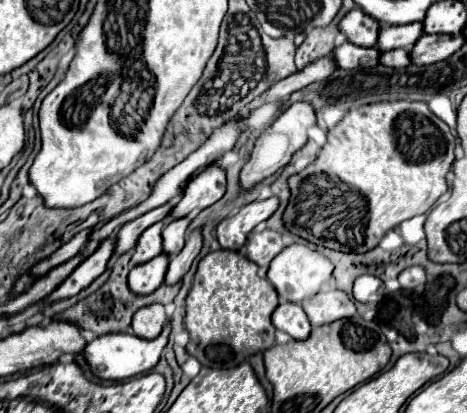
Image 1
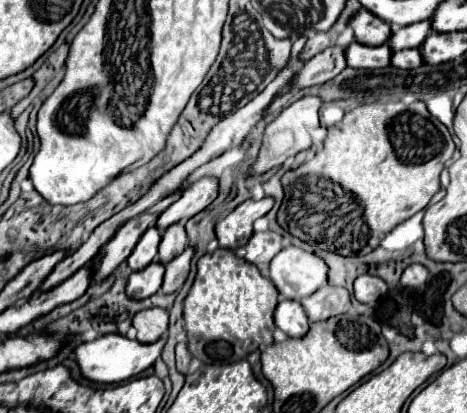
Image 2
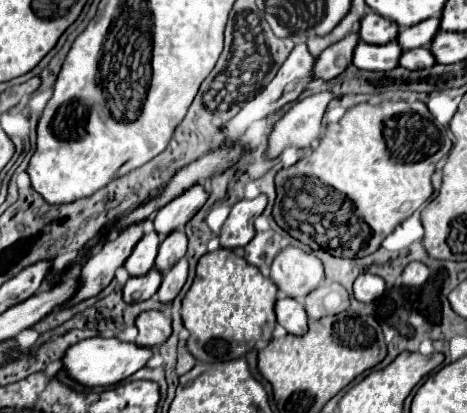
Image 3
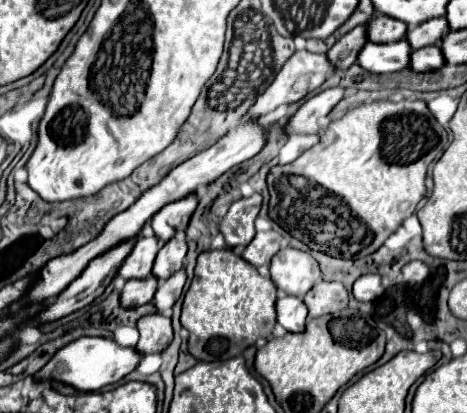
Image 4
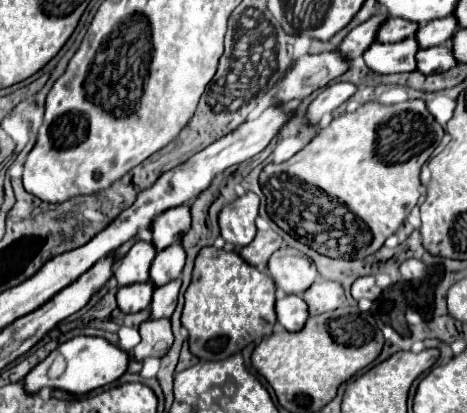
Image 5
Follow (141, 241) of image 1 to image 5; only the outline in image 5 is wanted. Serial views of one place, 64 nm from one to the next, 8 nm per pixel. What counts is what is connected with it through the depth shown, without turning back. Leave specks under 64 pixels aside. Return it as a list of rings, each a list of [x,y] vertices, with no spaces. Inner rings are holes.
[[[138,242],[134,244],[124,258],[120,258],[118,268],[114,272],[118,286],[130,286],[130,284],[140,284],[148,282],[148,270],[150,264],[156,256],[156,250],[152,242]]]

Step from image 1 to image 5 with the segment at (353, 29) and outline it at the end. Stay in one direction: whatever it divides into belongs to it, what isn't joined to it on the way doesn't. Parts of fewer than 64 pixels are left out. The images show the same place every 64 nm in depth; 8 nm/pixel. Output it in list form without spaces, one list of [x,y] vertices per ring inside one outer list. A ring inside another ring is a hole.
[[[388,18],[376,36],[380,42],[400,42],[408,36],[414,36],[416,30],[418,30],[418,24],[412,24],[408,20],[400,20],[400,18]]]

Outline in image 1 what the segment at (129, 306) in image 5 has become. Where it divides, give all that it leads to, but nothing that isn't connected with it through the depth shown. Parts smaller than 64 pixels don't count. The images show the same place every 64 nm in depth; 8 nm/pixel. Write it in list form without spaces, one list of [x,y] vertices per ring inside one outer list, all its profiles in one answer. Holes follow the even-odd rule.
[[[164,254],[152,258],[148,264],[140,264],[140,268],[132,268],[128,274],[130,292],[136,296],[152,294],[156,288],[162,286],[166,268],[168,268],[168,256]]]

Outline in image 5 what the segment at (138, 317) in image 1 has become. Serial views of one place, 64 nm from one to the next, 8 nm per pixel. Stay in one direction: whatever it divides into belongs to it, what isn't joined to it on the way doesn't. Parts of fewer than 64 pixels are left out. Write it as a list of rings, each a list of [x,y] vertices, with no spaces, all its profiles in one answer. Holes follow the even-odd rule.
[[[146,320],[140,326],[140,344],[134,348],[134,360],[142,362],[150,356],[162,358],[174,344],[174,336],[170,330],[170,320]]]

